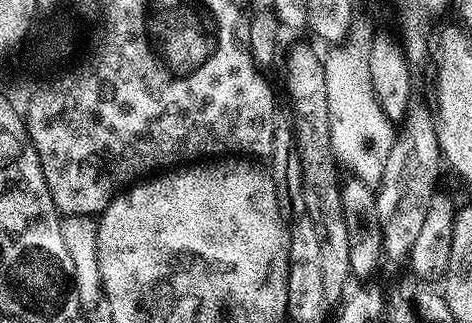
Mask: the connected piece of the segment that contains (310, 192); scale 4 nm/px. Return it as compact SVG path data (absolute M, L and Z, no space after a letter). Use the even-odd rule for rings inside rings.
M293 49L285 57L285 93L289 96L289 112L288 116L291 118L292 128L294 133L294 145L297 148L299 155L299 163L302 164L302 193L303 200L306 204L307 214L311 217L311 222L315 225L316 238L319 241L320 250L320 267L323 270L323 295L325 296L324 304L326 306L333 305L336 306L338 302L344 298L347 292L347 286L351 281L351 274L353 268L351 267L351 251L353 250L355 241L354 238L349 238L349 225L350 222L347 220L347 214L341 207L341 193L339 190L339 180L337 181L337 173L339 174L338 168L335 166L333 160L333 148L329 145L331 143L331 131L329 130L329 116L327 115L327 91L325 90L325 66L323 64L322 58L320 56L316 57L313 53L308 53L305 49Z

